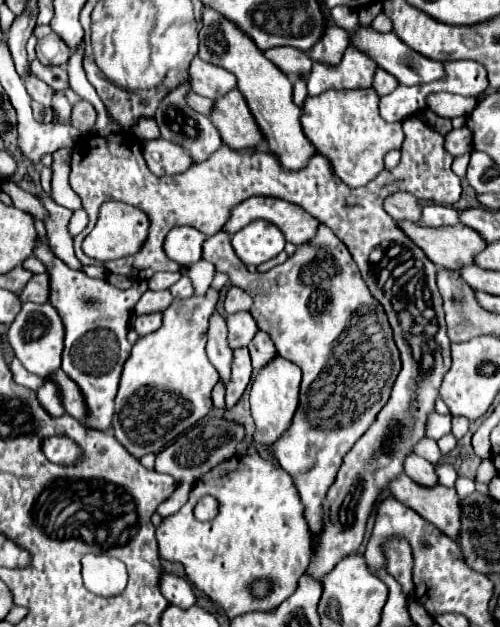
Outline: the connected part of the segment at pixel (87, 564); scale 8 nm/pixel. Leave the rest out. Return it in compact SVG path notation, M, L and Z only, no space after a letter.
M86 554L82 558L82 578L88 591L104 597L122 593L128 582L122 562L96 554Z

